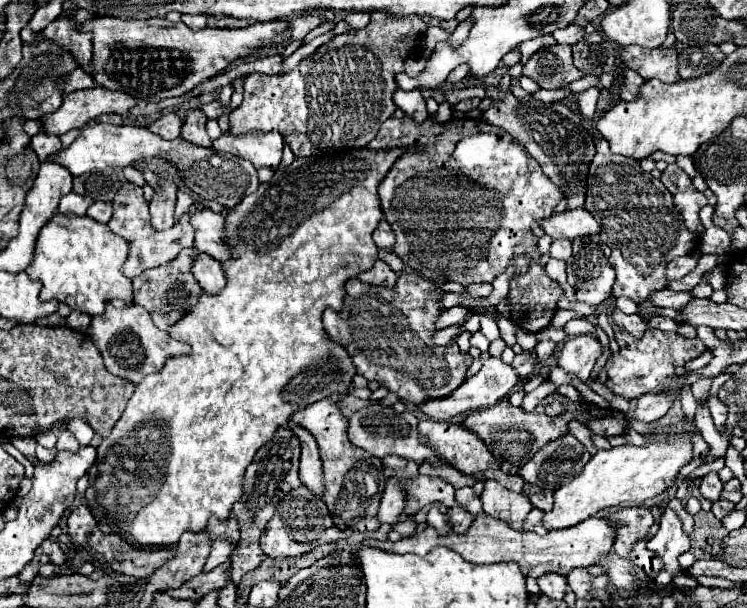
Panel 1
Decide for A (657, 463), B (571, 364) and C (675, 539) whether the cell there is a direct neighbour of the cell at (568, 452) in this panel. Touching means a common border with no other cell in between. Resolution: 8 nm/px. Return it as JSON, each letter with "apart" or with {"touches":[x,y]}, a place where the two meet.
{"A":{"touches":[575,476]},"B":"apart","C":"apart"}

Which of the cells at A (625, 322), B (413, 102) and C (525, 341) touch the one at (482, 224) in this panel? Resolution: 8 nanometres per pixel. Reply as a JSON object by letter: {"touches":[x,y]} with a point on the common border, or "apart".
{"A":"apart","B":{"touches":[415,120]},"C":{"touches":[525,330]}}

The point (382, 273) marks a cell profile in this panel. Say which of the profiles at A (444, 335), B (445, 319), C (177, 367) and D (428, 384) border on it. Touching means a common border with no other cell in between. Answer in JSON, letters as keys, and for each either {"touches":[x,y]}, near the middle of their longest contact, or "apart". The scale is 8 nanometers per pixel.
{"A":"apart","B":"apart","C":{"touches":[368,269]},"D":{"touches":[380,285]}}

